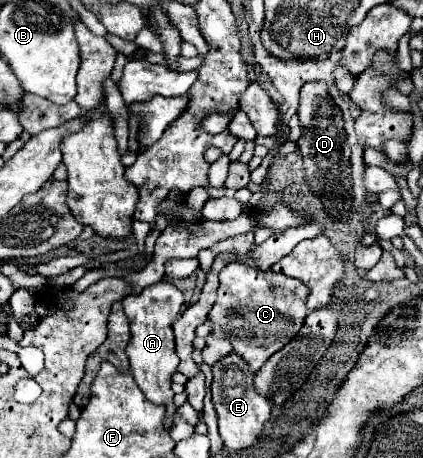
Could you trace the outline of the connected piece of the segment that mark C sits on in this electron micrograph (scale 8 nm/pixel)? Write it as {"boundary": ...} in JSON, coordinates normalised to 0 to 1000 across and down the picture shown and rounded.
{"boundary":[[[548,572],[520,594],[520,624],[511,659],[492,686],[501,703],[501,729],[511,738],[539,742],[553,769],[586,790],[596,812],[610,812],[615,799],[686,738],[714,716],[719,694],[728,690],[723,672],[723,624],[700,607],[676,607],[657,594],[624,594],[567,572]]]}

